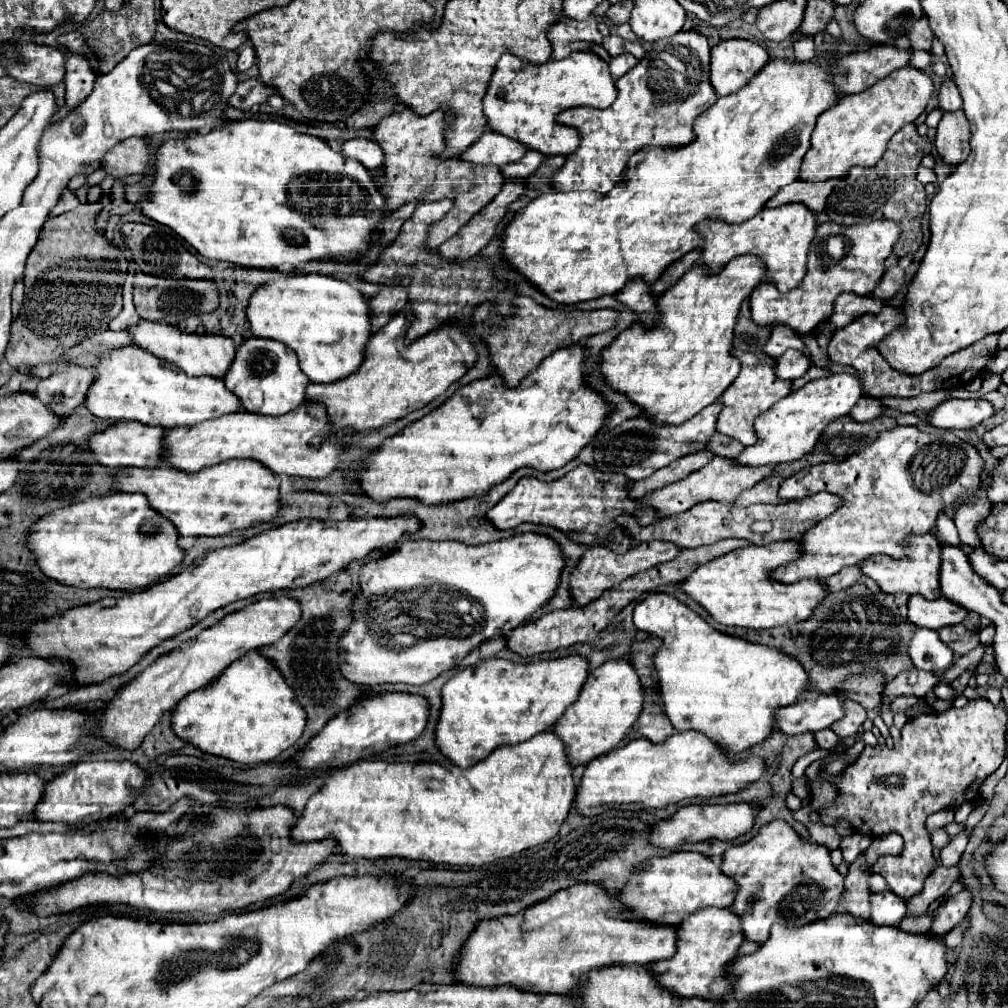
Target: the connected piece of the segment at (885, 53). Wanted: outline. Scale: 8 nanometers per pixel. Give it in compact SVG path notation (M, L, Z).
M873 45L867 51L851 53L837 61L835 85L845 95L859 93L885 79L889 73L907 67L909 61L909 49L897 49L893 45Z

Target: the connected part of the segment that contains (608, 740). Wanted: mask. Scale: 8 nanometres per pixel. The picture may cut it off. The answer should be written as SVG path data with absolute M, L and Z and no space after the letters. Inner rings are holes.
M611 659L597 669L591 669L579 699L553 727L553 731L565 743L567 757L573 761L573 767L587 765L591 759L617 749L627 731L633 729L643 709L643 697L645 693L641 689L641 681L637 673L633 673L633 665L629 665L627 659Z

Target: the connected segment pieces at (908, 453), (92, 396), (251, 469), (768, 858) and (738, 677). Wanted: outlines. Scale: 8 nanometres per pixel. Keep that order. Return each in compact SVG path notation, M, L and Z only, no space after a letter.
M913 425L895 427L893 431L879 433L879 439L855 453L853 457L841 463L819 463L811 465L793 477L781 483L779 495L785 499L801 499L819 491L829 491L843 495L845 505L837 509L831 517L819 521L811 527L803 539L803 557L797 561L783 565L773 571L773 579L781 583L793 583L799 579L827 579L839 573L847 565L857 565L865 561L865 557L885 553L891 557L905 555L905 541L913 535L925 535L937 525L939 513L943 513L949 505L953 505L961 497L977 497L981 491L981 473L985 469L985 461L981 459L979 451L955 435L931 435L923 433Z
M129 345L129 347L115 349L111 353L105 353L101 357L101 361L97 363L97 379L87 393L87 407L95 417L101 417L101 419L111 419L111 421L127 419L127 421L139 421L145 425L159 425L163 429L173 429L181 425L191 427L201 421L209 421L229 413L239 413L241 401L237 401L237 397L233 397L233 393L225 389L223 379L187 377L185 373L181 373L181 369L177 369L177 365L169 365L167 361L153 357L153 353L137 345Z
M229 459L225 463L205 467L197 473L159 465L153 469L125 469L117 473L117 489L125 493L143 493L149 505L173 521L179 535L227 535L233 531L247 531L251 527L271 523L281 511L277 475L249 459Z
M775 819L759 829L759 833L723 855L723 873L735 879L739 893L733 911L743 921L745 939L763 943L769 939L769 929L779 923L785 927L805 927L811 921L833 915L845 893L845 877L831 861L831 849L805 841L787 821Z
M649 593L637 603L633 611L633 623L637 629L663 639L661 649L655 653L655 667L659 673L659 689L665 711L673 727L677 731L701 731L731 753L741 753L769 737L769 733L775 729L775 711L795 703L801 693L809 691L809 675L805 669L801 669L795 657L789 657L789 653L783 653L781 649L713 629L701 615L673 595Z

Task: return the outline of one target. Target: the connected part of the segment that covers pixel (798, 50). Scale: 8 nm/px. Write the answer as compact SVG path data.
M799 37L797 41L793 41L793 51L797 61L809 61L809 57L815 57L813 37Z

